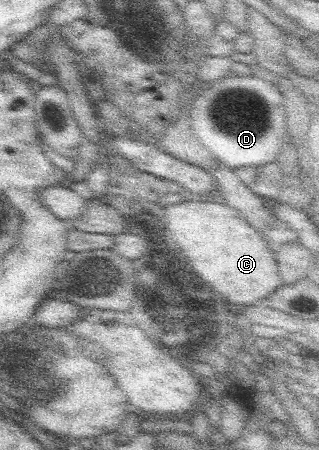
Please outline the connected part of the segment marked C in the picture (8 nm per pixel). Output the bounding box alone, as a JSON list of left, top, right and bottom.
[165,201,282,309]

